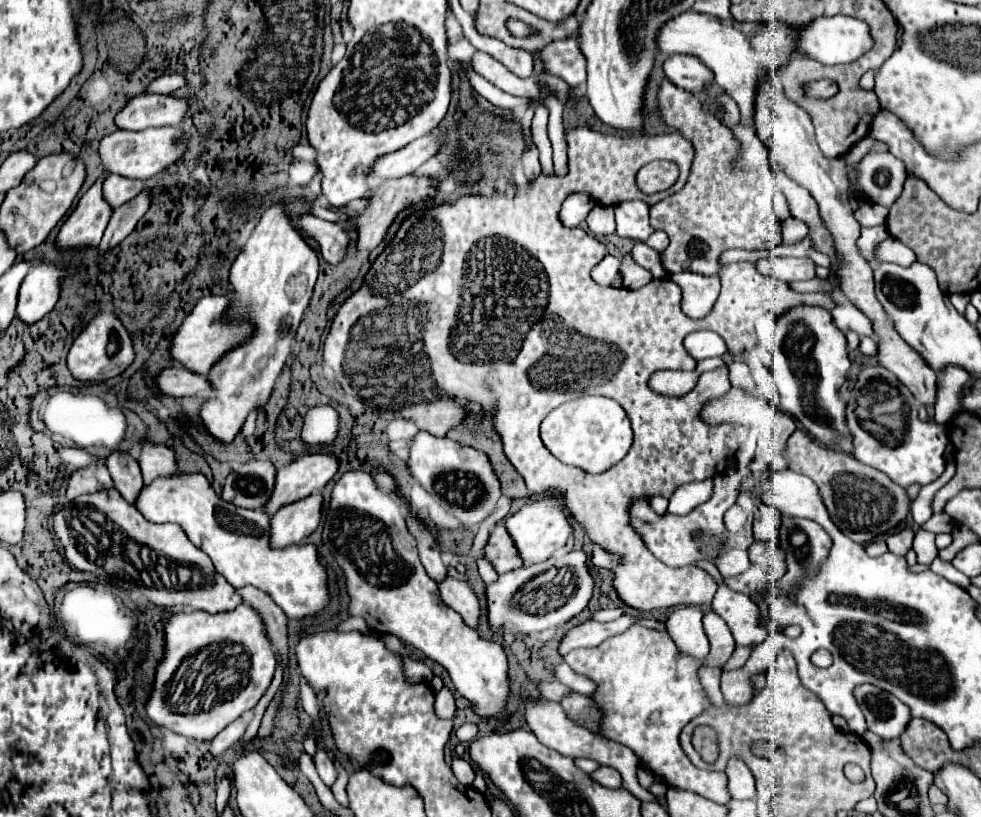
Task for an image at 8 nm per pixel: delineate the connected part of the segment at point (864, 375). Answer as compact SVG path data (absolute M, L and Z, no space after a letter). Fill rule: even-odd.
M864 365L858 373L858 381L856 381L856 389L852 393L852 397L848 399L848 405L846 405L846 427L850 429L850 433L854 433L854 451L852 451L852 457L858 459L860 463L864 465L870 465L882 473L886 473L894 483L898 483L900 487L910 487L912 483L920 483L920 485L928 485L932 481L936 481L942 471L946 469L946 461L944 461L944 449L948 445L948 435L946 435L946 427L944 425L938 425L934 421L930 423L924 423L918 419L918 403L914 399L914 395L906 389L906 387L900 387L900 395L905 403L909 407L908 415L908 428L906 437L902 443L898 443L896 447L888 447L884 441L878 441L876 437L872 437L868 431L864 431L860 425L858 425L858 417L854 413L856 409L856 397L860 395L860 389L872 381L874 377L880 377L884 381L888 381L890 385L898 385L894 381L894 375L888 373L888 369L882 369L880 365ZM910 397L910 399L908 399Z

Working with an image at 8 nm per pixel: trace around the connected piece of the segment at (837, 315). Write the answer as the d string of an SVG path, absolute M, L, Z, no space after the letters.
M836 297L834 301L836 301L836 307L832 309L832 317L834 317L834 323L840 331L852 329L858 335L872 335L872 323L860 309L856 309L844 297Z

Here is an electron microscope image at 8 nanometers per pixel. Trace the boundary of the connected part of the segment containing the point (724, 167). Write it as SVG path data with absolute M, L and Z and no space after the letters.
M666 77L660 81L660 89L658 89L658 115L668 129L676 129L694 147L694 161L692 161L686 185L678 193L650 207L650 225L654 229L666 231L670 237L670 245L666 247L662 255L662 267L668 273L692 271L700 275L718 275L722 271L720 255L728 249L764 251L764 249L774 249L776 245L780 245L780 219L776 217L772 207L774 197L766 199L764 195L766 189L762 187L754 171L750 173L730 171L730 157L734 157L734 137L730 137L730 131L718 119L706 117L698 109L698 97L694 93L670 83Z

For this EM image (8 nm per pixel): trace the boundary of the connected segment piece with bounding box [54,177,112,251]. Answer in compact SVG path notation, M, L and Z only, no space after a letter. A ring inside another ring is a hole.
M102 177L80 197L74 211L62 223L54 241L58 251L98 247L112 213L110 205L106 205L100 195L100 181Z

